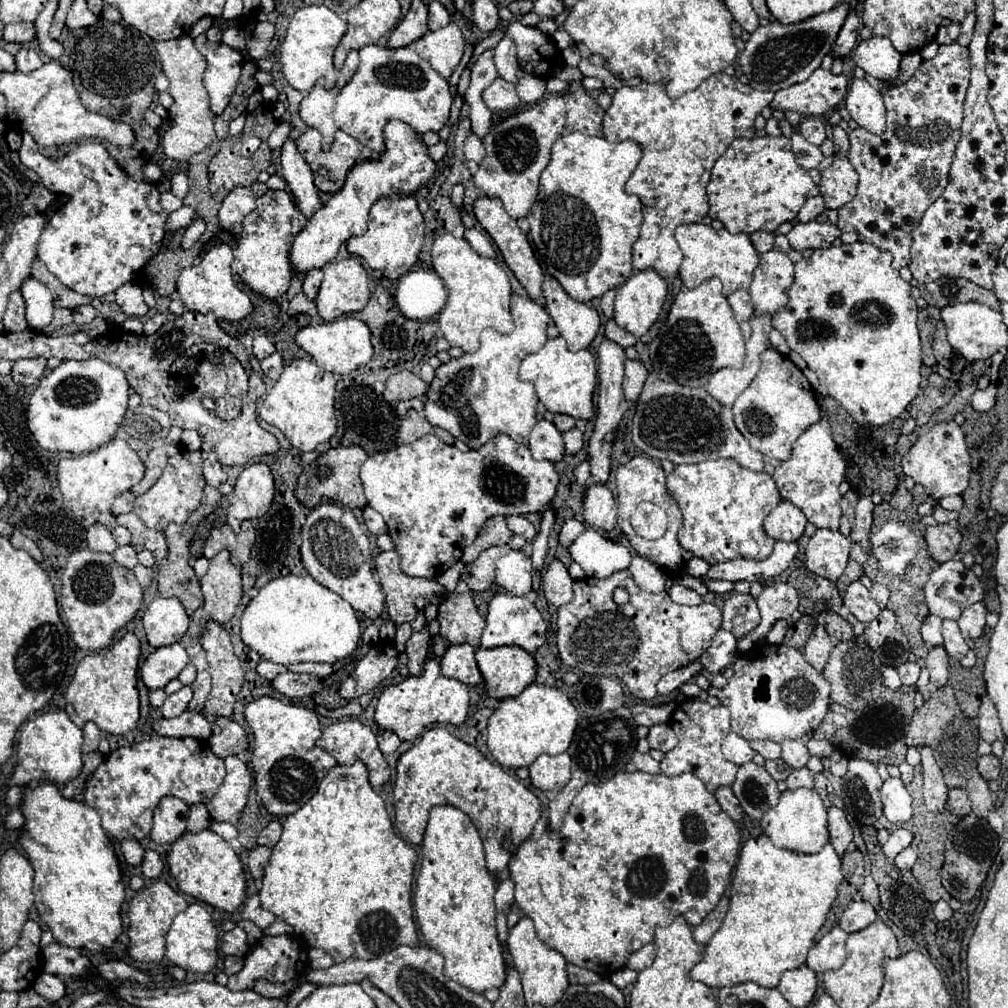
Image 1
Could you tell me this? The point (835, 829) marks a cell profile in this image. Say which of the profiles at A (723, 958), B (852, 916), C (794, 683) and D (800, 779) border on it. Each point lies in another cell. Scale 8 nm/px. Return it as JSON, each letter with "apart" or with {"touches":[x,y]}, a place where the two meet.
{"A":{"touches":[834,849]},"B":"apart","C":"apart","D":"apart"}

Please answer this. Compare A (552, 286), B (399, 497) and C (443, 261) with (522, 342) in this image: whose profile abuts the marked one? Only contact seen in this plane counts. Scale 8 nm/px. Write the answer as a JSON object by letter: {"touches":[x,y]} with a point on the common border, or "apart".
{"A":{"touches":[548,313]},"B":{"touches":[498,435]},"C":{"touches":[495,330]}}

